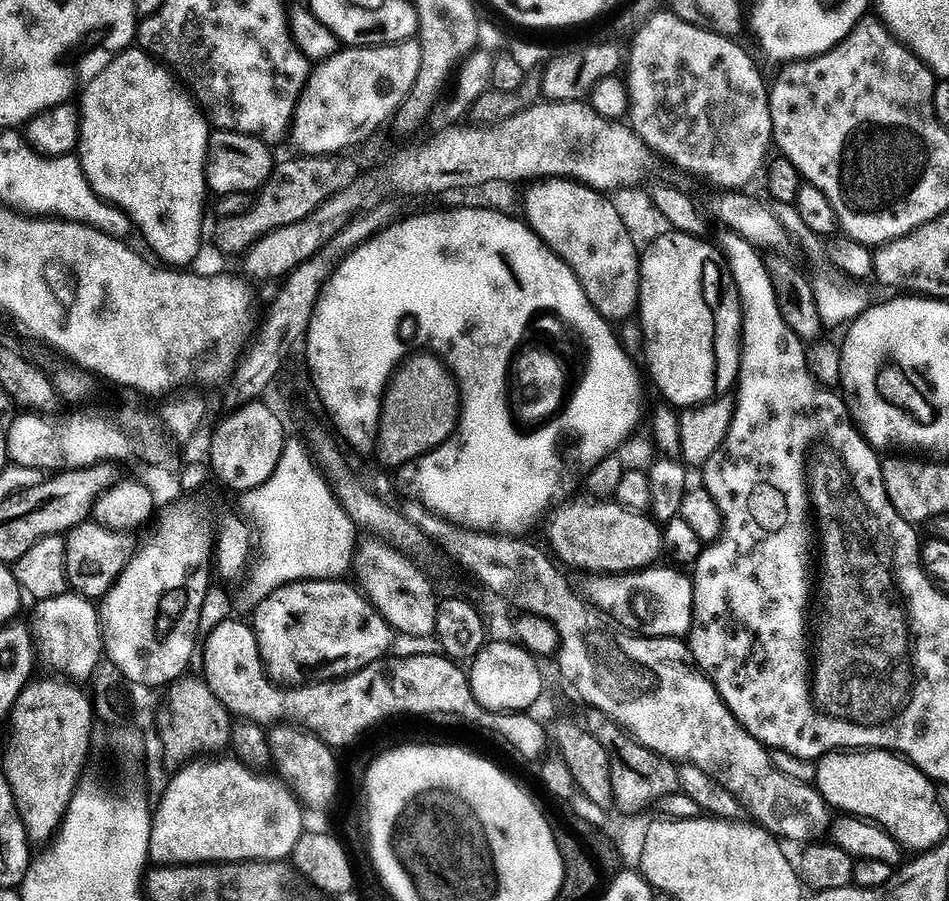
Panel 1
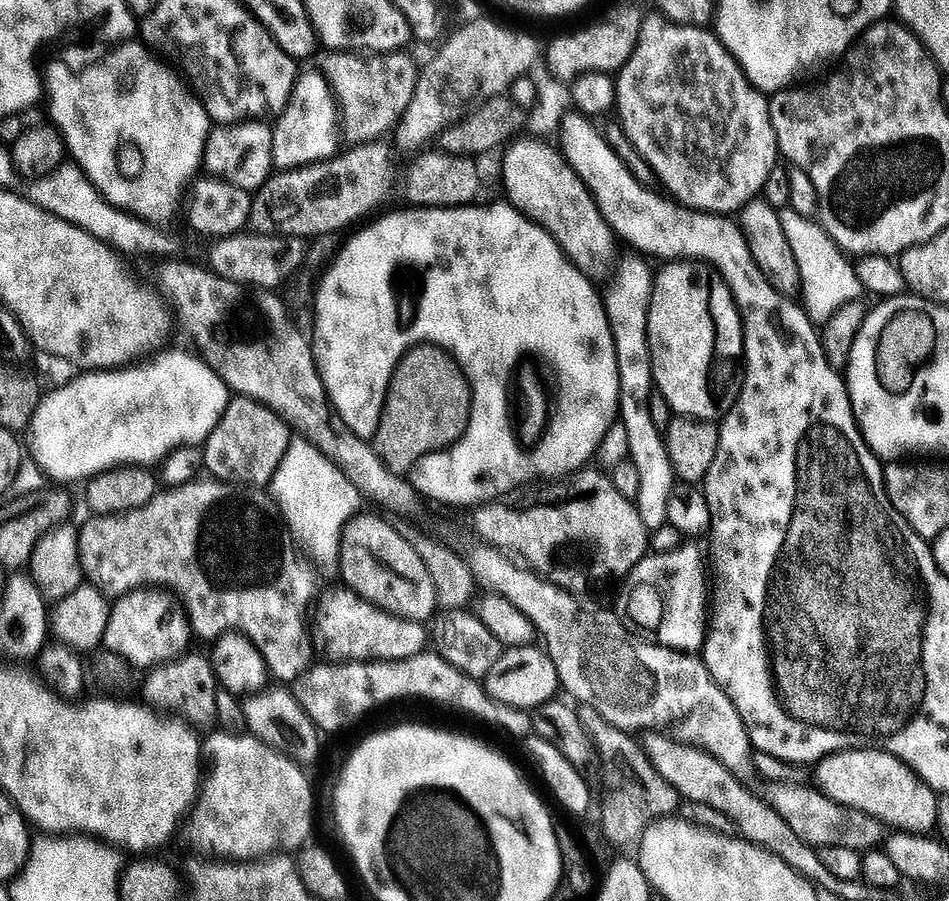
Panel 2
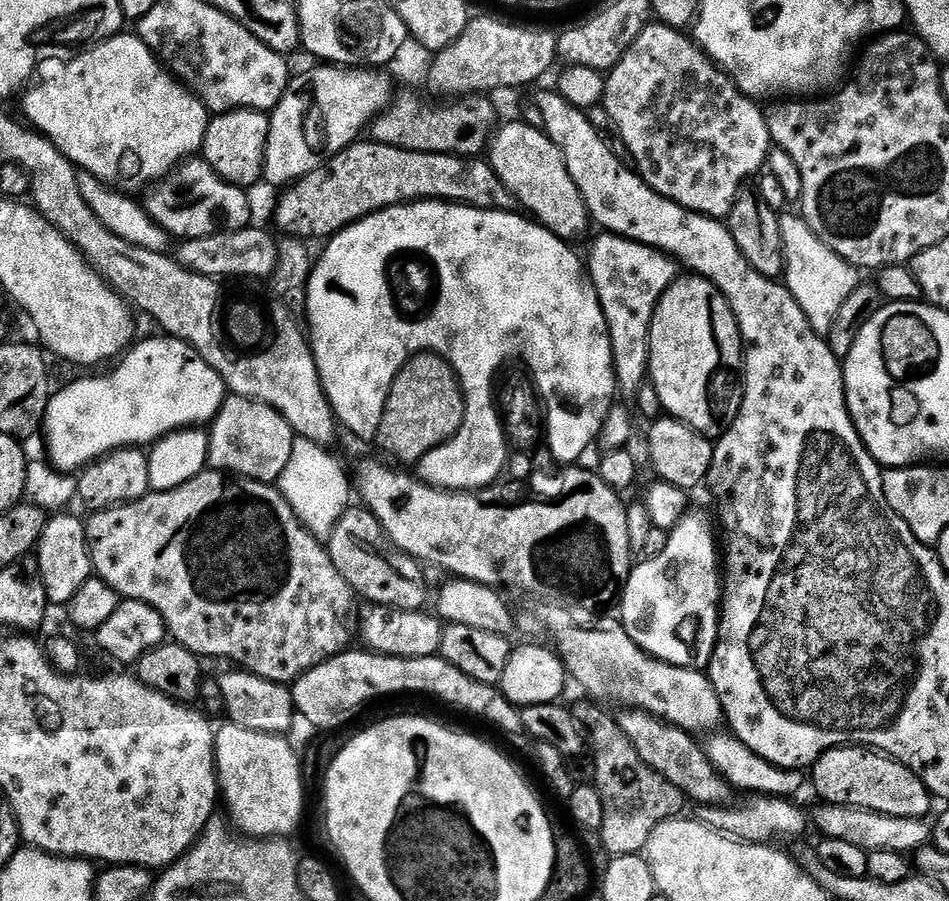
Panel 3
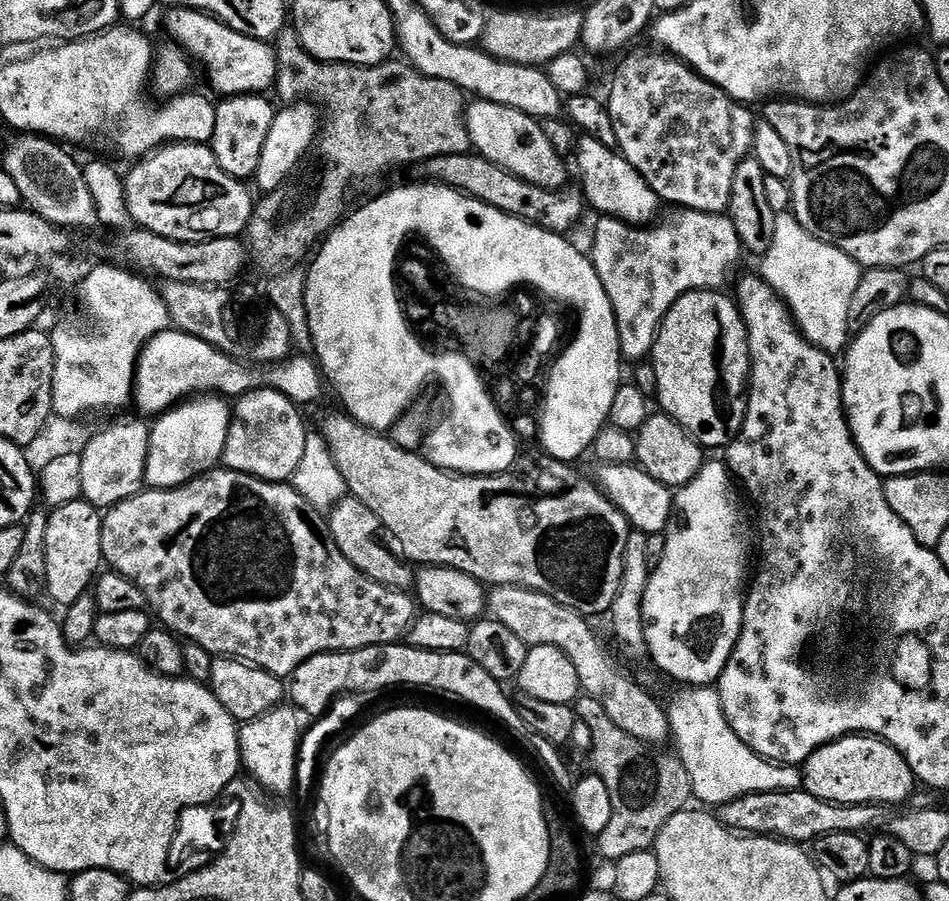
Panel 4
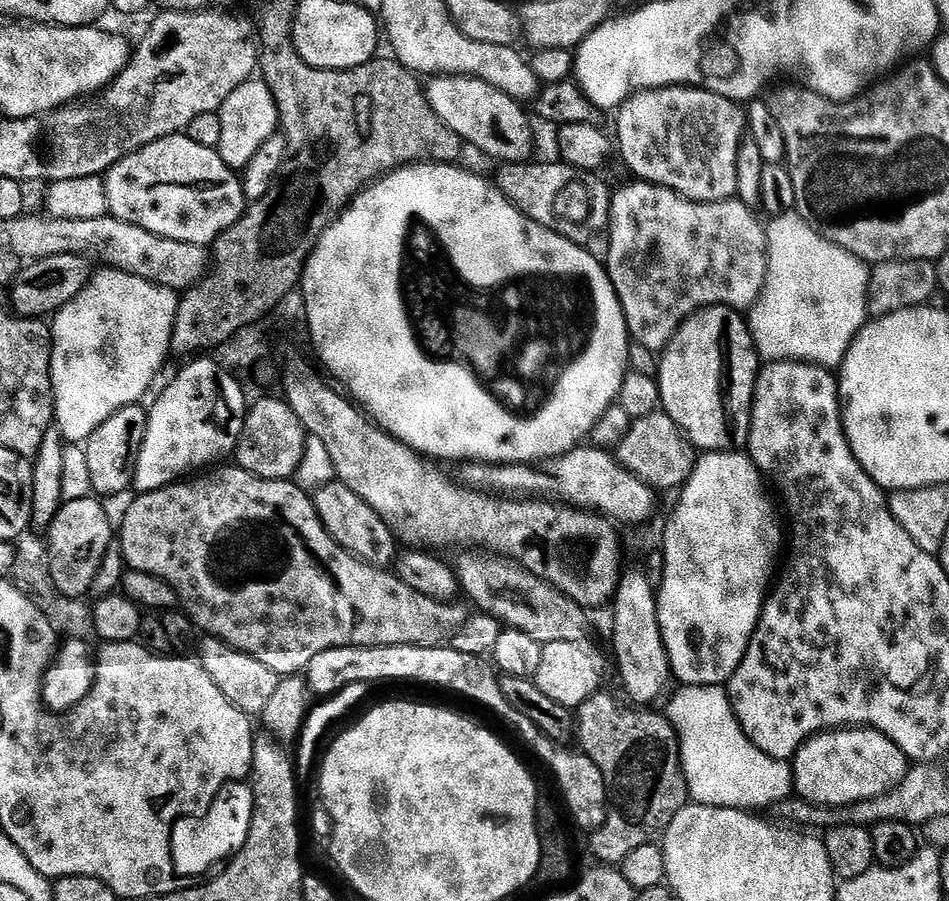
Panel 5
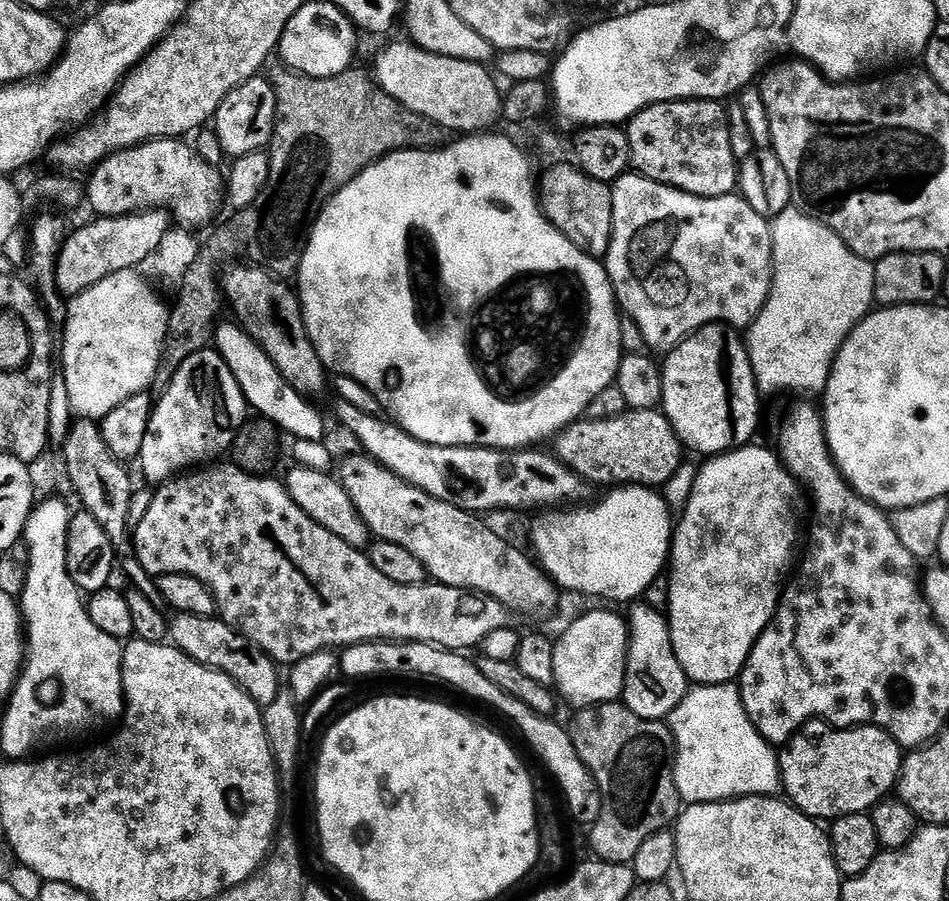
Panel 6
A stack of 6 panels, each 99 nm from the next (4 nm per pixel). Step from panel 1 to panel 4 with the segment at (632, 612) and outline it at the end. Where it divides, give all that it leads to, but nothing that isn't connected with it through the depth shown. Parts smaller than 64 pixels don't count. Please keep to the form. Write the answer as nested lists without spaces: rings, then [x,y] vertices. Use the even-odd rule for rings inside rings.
[[[723,459],[705,462],[699,474],[675,493],[672,521],[666,533],[666,554],[662,554],[662,562],[655,564],[648,578],[642,602],[647,653],[666,675],[686,684],[682,686],[715,685],[722,670],[726,670],[726,662],[730,662],[730,654],[734,654],[742,630],[746,577],[749,575],[748,547],[754,544],[754,528],[748,525],[735,491],[734,477]]]

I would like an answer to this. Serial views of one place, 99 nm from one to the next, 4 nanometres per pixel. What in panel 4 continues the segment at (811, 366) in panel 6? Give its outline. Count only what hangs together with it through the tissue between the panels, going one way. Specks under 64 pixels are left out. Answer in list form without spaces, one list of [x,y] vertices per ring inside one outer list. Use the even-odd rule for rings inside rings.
[[[780,214],[776,217],[774,242],[768,252],[762,256],[764,272],[762,278],[776,293],[781,296],[784,303],[792,310],[792,315],[804,337],[829,354],[843,353],[850,344],[850,300],[854,298],[854,290],[858,290],[858,282],[862,275],[859,264],[855,264],[840,248],[819,240],[810,234],[796,220],[795,215]]]

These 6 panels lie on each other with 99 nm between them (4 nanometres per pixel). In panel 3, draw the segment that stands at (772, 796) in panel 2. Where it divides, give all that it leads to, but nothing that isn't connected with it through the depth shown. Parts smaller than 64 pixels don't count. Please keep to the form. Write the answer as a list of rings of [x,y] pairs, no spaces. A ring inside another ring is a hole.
[[[849,804],[819,805],[821,808],[811,813],[810,820],[824,838],[842,838],[842,842],[851,842],[864,852],[890,850],[914,854],[921,848],[929,847],[932,839],[932,824],[924,818],[898,818],[881,812],[871,812],[865,808],[852,808]]]

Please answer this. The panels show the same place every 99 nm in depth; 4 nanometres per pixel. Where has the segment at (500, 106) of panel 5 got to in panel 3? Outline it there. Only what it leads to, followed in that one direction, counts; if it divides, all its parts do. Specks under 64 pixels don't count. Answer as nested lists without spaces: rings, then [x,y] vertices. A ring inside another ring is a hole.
[[[523,122],[501,123],[490,141],[486,159],[498,174],[498,178],[502,178],[502,182],[512,191],[517,203],[523,209],[525,207],[524,210],[527,213],[535,217],[545,228],[549,228],[555,236],[572,242],[575,241],[575,236],[580,236],[587,230],[588,224],[590,225],[590,217],[586,202],[582,198],[578,186],[574,186],[574,178],[570,178],[570,170],[566,166],[564,156],[558,150],[558,146],[554,146],[554,142],[548,137],[547,132]]]

